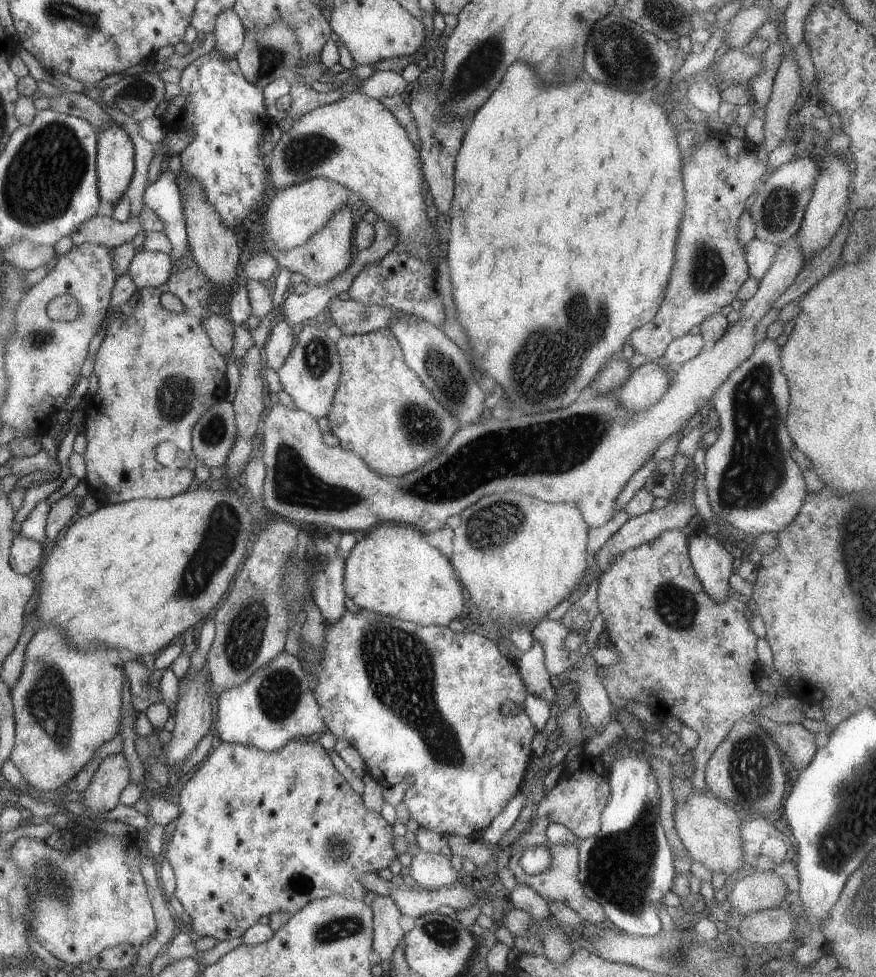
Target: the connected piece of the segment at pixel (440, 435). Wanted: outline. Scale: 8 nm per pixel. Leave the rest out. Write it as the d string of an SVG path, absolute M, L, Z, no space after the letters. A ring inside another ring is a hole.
M387 327L358 335L341 335L336 341L335 346L340 360L340 373L326 418L330 432L339 440L338 446L343 450L355 453L368 466L370 471L376 472L384 477L401 478L404 474L410 473L412 470L419 468L421 464L425 464L425 462L431 460L447 444L447 441L459 428L459 421L455 415L448 413L435 400L435 397L425 388L425 385L419 380L419 377L405 364L400 344L397 342L395 335Z

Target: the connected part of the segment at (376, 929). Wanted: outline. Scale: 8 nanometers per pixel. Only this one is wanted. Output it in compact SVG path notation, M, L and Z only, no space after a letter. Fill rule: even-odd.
M375 896L371 901L372 910L372 948L381 961L390 958L395 946L399 944L404 933L399 927L401 916L395 902L387 896Z

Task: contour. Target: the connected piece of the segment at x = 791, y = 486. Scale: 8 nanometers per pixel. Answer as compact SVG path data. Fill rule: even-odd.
M764 337L731 374L714 390L711 402L718 418L719 436L704 452L704 487L710 509L722 522L748 535L778 533L790 524L805 498L802 470L791 458L794 444L786 429L789 406L787 379L781 372L780 346Z

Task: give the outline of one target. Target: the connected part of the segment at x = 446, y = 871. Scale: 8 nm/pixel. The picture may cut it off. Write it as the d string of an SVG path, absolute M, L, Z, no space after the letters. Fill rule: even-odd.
M420 850L411 858L411 864L407 866L409 876L418 886L427 890L436 890L440 887L454 885L458 873L453 870L450 860Z

